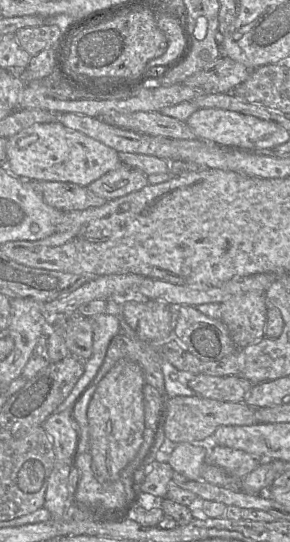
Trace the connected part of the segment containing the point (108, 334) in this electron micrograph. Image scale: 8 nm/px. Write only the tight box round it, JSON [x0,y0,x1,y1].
[55,313,120,413]

